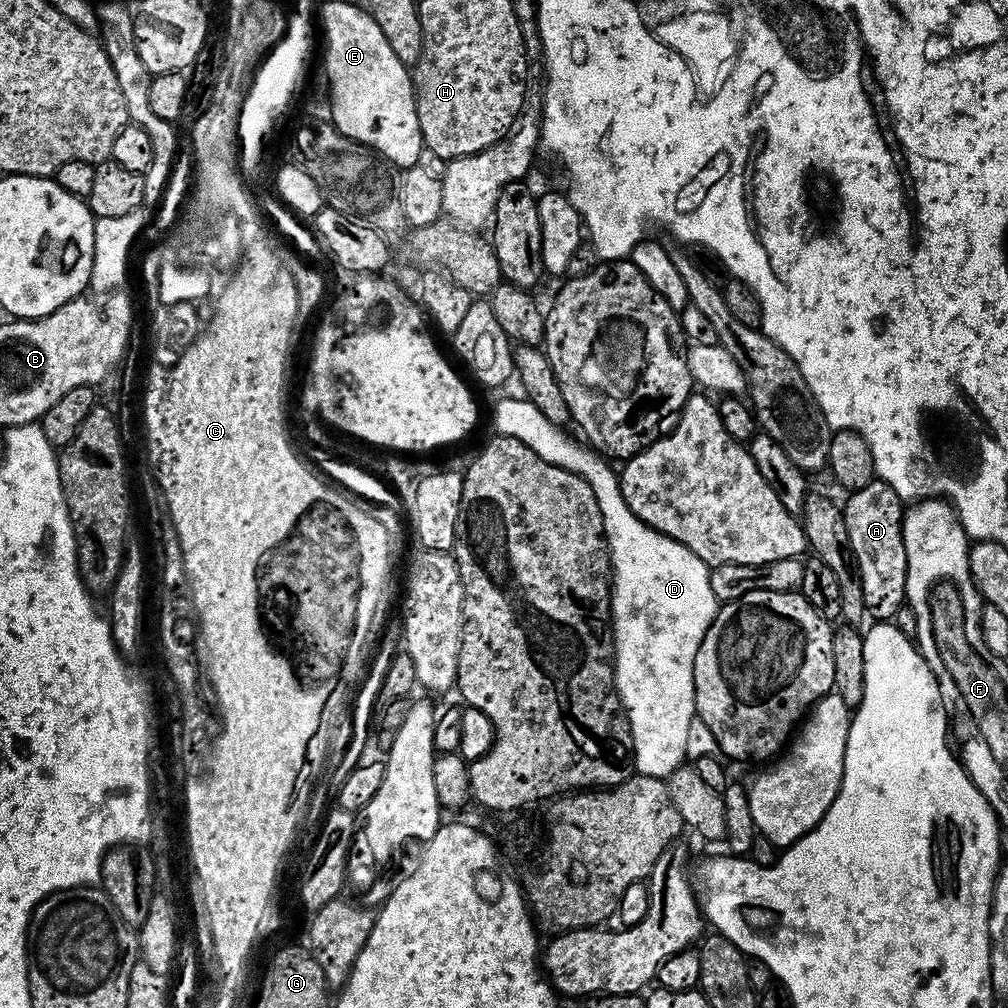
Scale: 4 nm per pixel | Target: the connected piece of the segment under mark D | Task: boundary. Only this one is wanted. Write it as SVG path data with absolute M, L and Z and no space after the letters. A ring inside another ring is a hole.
M508 396L505 400L500 400L496 404L496 409L492 412L492 420L496 423L495 431L501 436L509 436L510 438L518 438L518 442L522 442L526 446L530 446L530 450L534 450L534 454L538 454L538 458L542 458L547 464L553 464L559 468L570 470L574 474L578 474L587 484L594 490L594 498L598 498L598 510L602 510L602 522L604 523L604 537L608 539L608 554L612 557L612 619L610 627L612 630L612 642L614 645L614 671L616 673L616 692L620 695L620 701L624 704L624 711L628 713L628 721L630 722L630 730L634 738L634 758L636 759L636 772L641 776L653 776L659 780L672 775L677 768L685 763L684 755L688 752L688 735L692 732L692 720L697 719L696 703L694 702L694 662L691 656L698 654L702 646L702 638L706 634L706 630L710 626L710 622L714 622L716 617L716 609L718 602L714 598L714 590L710 590L710 568L709 565L702 562L702 558L698 558L698 554L694 554L686 546L682 546L682 542L678 542L674 538L670 538L666 534L662 534L658 530L654 530L649 524L643 524L636 517L634 510L630 510L630 506L626 504L622 498L622 490L620 489L620 477L617 469L605 457L598 452L583 446L568 438L567 431L563 427L558 427L552 422L547 421L542 416L542 412L537 406L531 403L527 398L519 400L516 396Z

